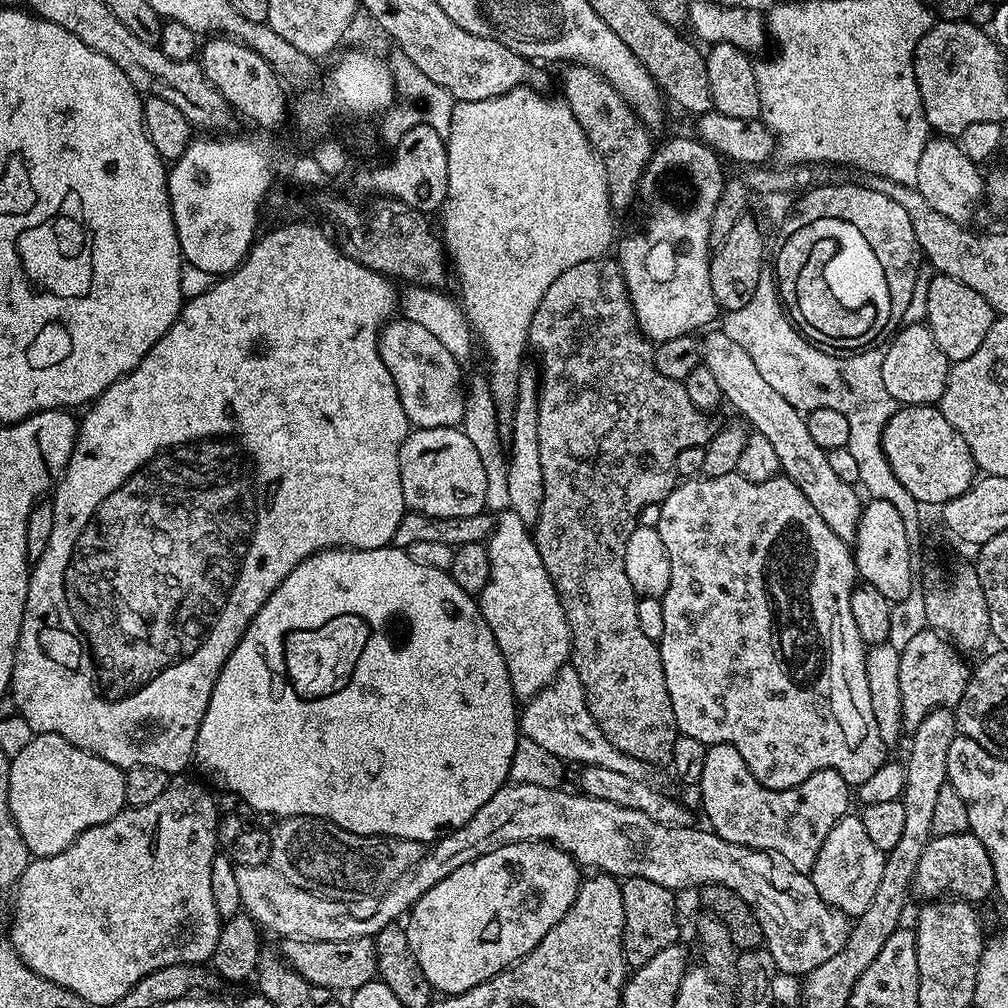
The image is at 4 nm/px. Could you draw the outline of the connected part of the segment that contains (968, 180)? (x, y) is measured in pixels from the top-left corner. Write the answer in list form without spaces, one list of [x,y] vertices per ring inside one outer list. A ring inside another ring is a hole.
[[[931,137],[918,162],[918,182],[915,188],[934,210],[959,225],[969,223],[978,200],[982,200],[986,188],[979,165],[962,154],[959,143],[951,137]]]

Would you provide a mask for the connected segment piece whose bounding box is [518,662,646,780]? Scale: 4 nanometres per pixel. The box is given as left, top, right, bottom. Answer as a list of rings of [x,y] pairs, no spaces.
[[[570,662],[561,666],[552,683],[547,684],[538,695],[523,705],[518,716],[518,728],[523,736],[530,738],[530,742],[538,742],[538,746],[550,750],[550,754],[554,754],[561,762],[573,760],[579,766],[618,770],[618,774],[645,779],[646,765],[622,754],[622,750],[615,748],[606,738],[606,734],[602,734],[598,722],[586,706],[584,687],[578,678],[578,670],[574,670]]]

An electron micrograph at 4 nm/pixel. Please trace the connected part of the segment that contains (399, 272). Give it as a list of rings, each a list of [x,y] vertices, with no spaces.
[[[384,198],[379,203],[374,207],[373,217],[364,226],[352,229],[352,236],[348,236],[348,248],[343,252],[352,261],[390,278],[398,280],[400,277],[404,282],[425,287],[441,287],[448,264],[443,243],[437,235],[434,236],[427,222],[429,219],[413,205],[399,200]]]

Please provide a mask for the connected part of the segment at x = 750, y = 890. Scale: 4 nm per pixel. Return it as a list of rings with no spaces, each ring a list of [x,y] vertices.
[[[509,782],[502,785],[498,794],[494,794],[466,826],[458,826],[435,841],[424,857],[375,901],[376,909],[361,920],[356,916],[344,916],[345,901],[294,886],[294,882],[278,874],[271,863],[239,866],[234,879],[238,882],[243,911],[261,929],[268,931],[269,928],[280,936],[281,941],[342,942],[359,936],[375,938],[387,924],[407,917],[418,898],[422,898],[430,886],[438,886],[442,878],[454,874],[458,866],[466,866],[466,862],[474,862],[498,846],[519,840],[547,840],[549,844],[557,844],[563,852],[569,852],[585,869],[592,868],[588,870],[599,870],[617,878],[637,876],[673,890],[699,890],[705,884],[721,884],[734,890],[738,898],[748,903],[758,926],[762,926],[763,947],[774,958],[777,973],[803,978],[846,946],[849,917],[824,901],[822,894],[814,890],[809,873],[794,870],[770,852],[726,842],[715,832],[696,827],[671,828],[654,822],[654,818],[642,814],[642,810],[630,810],[576,790],[559,792],[555,786]]]

